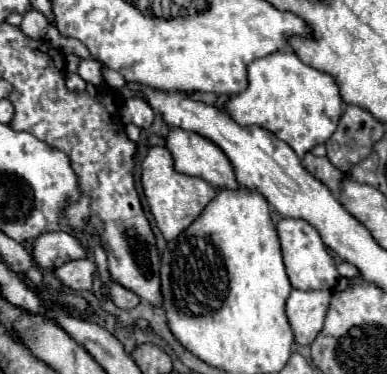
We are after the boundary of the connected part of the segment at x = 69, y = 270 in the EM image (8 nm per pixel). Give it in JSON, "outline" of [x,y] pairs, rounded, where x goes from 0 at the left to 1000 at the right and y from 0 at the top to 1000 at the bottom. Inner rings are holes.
{"outline":[[[189,695],[189,701],[173,701],[163,706],[158,717],[142,722],[142,738],[183,775],[194,781],[214,781],[214,775],[235,775],[240,759],[235,759],[235,738],[245,749],[245,701],[235,695]]]}

